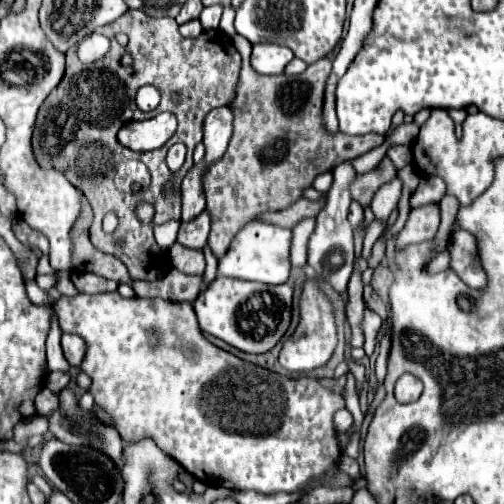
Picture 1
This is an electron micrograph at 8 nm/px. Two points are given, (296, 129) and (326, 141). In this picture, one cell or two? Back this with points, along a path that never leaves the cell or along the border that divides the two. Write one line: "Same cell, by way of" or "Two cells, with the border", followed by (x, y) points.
Same cell, by way of (311, 134)

